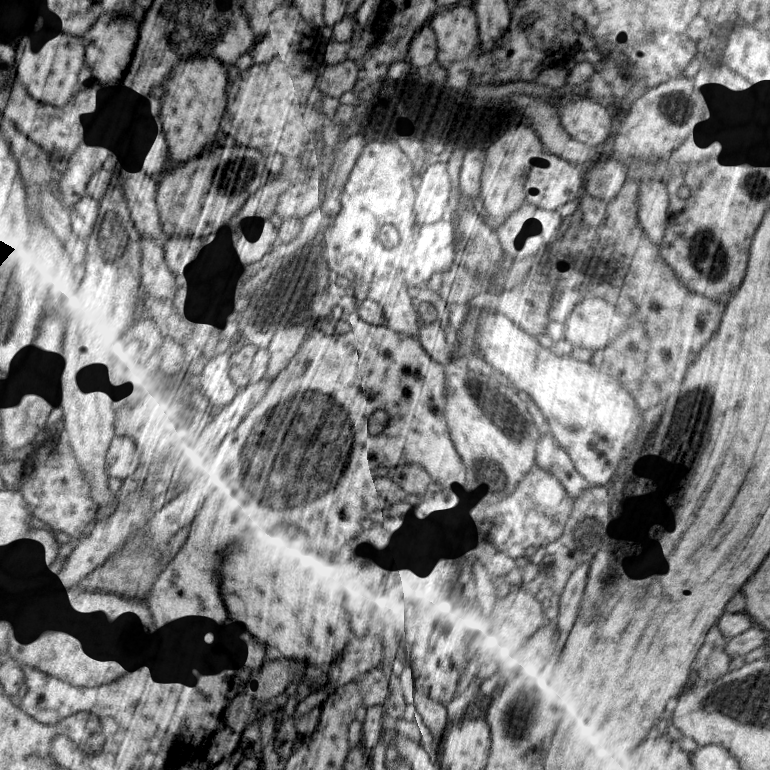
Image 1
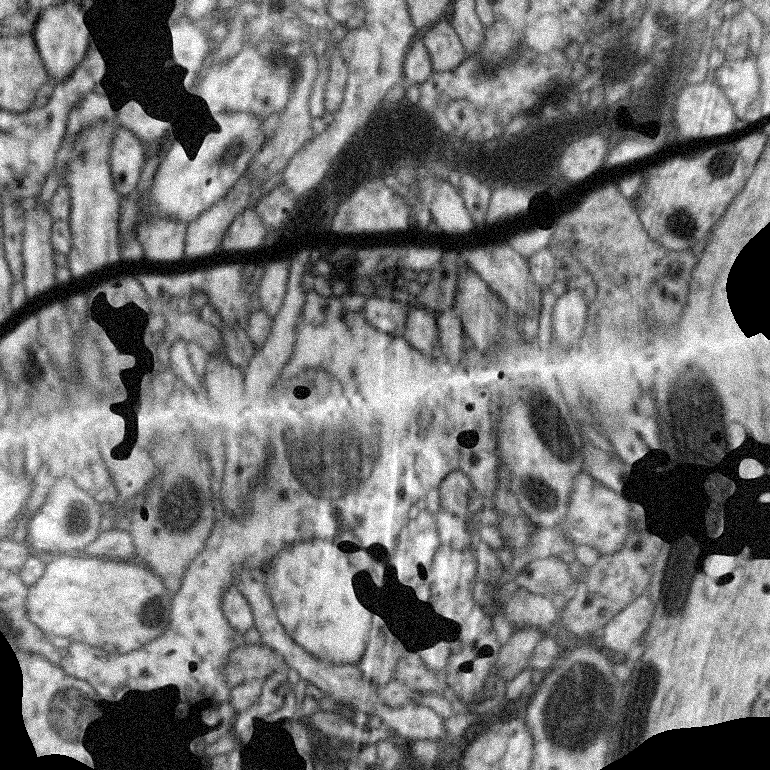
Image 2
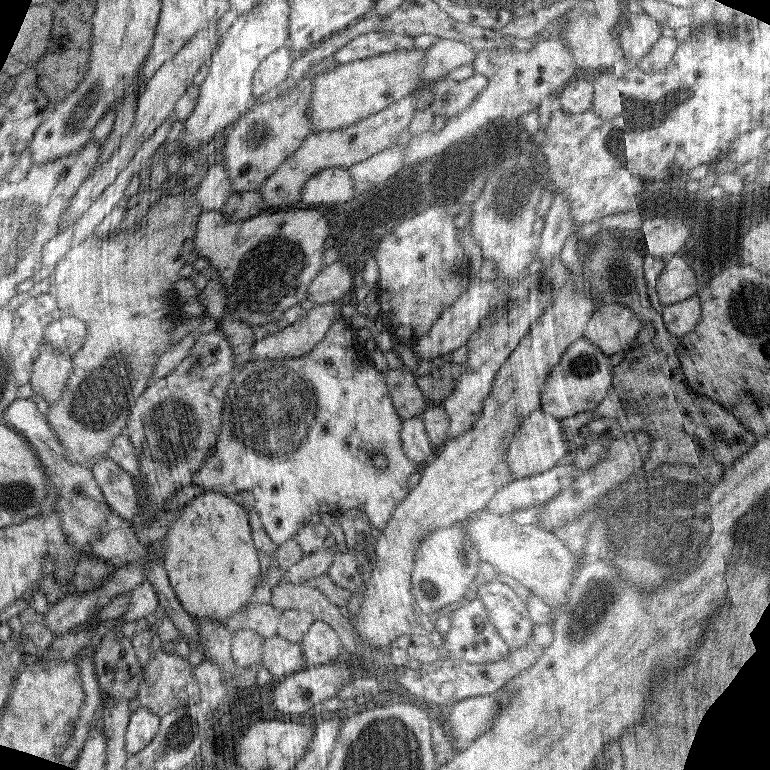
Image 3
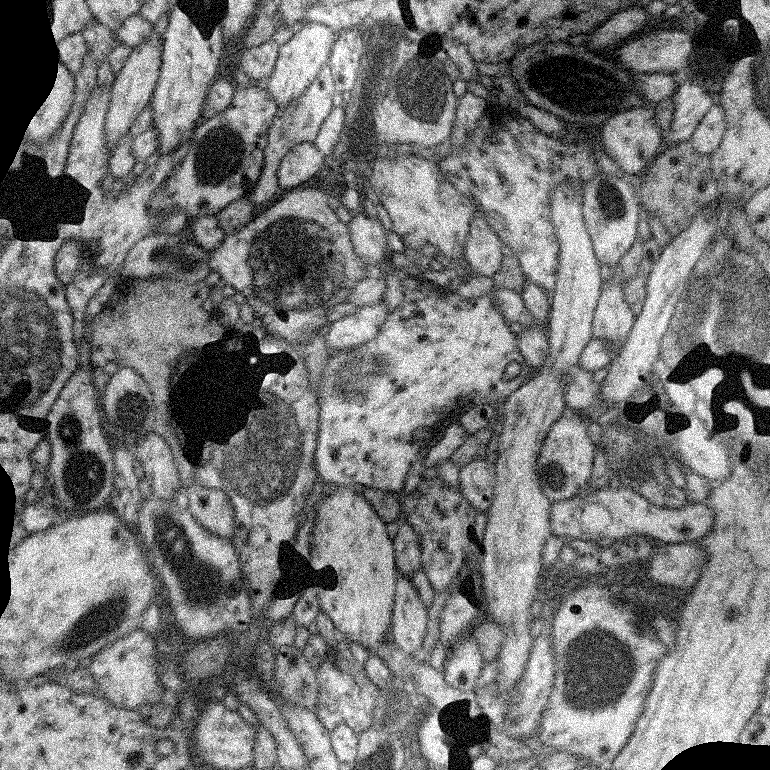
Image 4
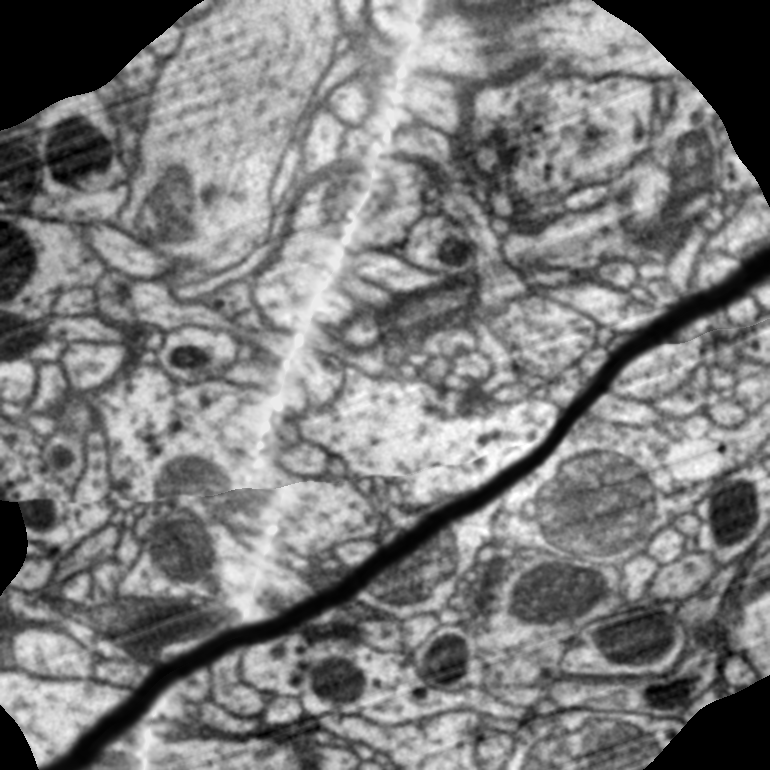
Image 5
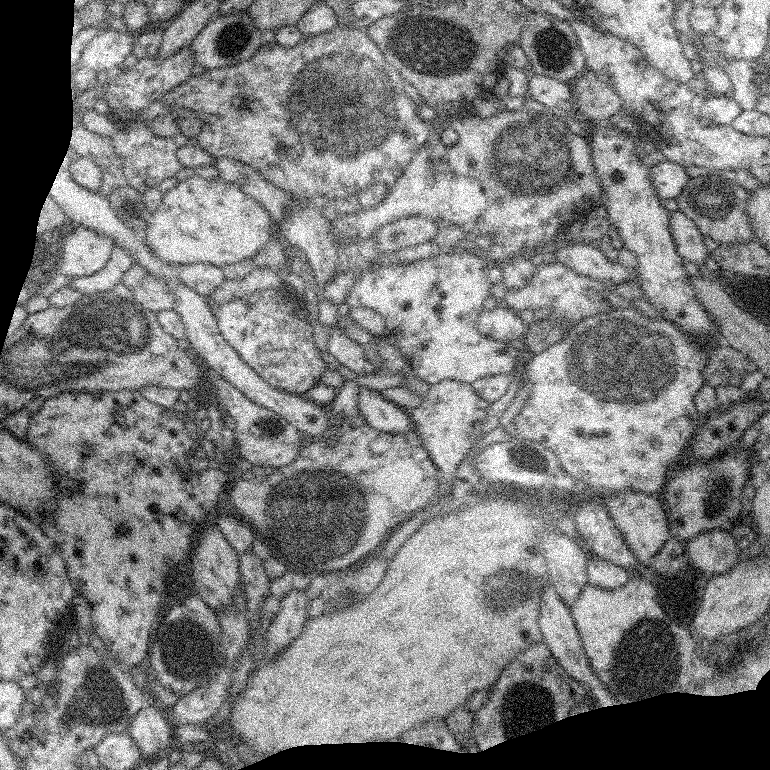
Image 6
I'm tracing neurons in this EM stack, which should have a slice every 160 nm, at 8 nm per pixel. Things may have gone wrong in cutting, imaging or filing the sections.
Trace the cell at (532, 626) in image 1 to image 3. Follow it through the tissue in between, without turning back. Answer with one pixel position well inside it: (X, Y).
(284, 596)

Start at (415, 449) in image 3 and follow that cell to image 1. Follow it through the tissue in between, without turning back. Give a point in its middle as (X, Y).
(379, 191)

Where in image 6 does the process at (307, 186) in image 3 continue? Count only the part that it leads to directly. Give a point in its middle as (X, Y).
(668, 179)

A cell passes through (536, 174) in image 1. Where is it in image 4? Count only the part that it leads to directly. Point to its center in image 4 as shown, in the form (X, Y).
(631, 141)

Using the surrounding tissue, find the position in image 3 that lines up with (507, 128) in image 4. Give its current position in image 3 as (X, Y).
(541, 280)

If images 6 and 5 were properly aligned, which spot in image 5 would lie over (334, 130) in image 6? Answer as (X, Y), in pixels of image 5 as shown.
(598, 488)

